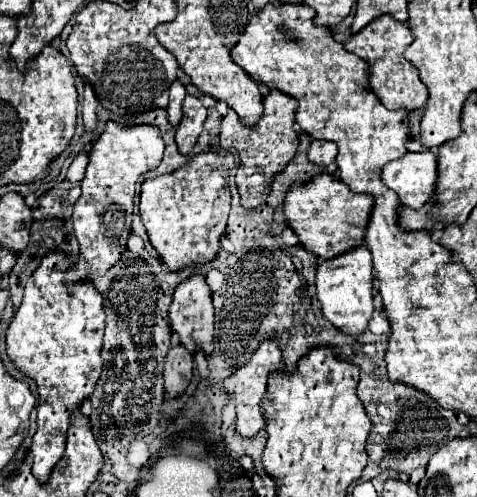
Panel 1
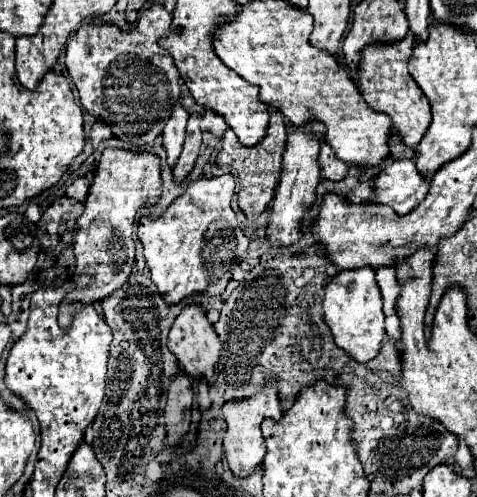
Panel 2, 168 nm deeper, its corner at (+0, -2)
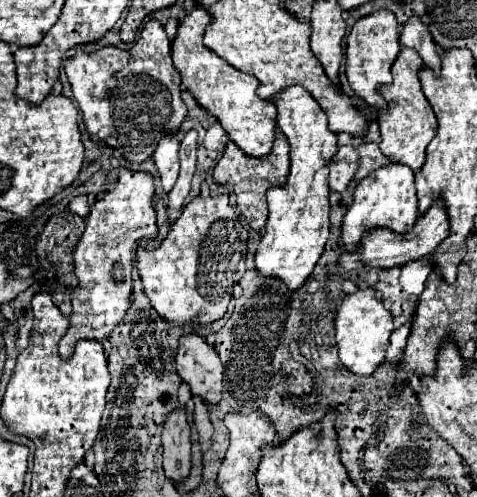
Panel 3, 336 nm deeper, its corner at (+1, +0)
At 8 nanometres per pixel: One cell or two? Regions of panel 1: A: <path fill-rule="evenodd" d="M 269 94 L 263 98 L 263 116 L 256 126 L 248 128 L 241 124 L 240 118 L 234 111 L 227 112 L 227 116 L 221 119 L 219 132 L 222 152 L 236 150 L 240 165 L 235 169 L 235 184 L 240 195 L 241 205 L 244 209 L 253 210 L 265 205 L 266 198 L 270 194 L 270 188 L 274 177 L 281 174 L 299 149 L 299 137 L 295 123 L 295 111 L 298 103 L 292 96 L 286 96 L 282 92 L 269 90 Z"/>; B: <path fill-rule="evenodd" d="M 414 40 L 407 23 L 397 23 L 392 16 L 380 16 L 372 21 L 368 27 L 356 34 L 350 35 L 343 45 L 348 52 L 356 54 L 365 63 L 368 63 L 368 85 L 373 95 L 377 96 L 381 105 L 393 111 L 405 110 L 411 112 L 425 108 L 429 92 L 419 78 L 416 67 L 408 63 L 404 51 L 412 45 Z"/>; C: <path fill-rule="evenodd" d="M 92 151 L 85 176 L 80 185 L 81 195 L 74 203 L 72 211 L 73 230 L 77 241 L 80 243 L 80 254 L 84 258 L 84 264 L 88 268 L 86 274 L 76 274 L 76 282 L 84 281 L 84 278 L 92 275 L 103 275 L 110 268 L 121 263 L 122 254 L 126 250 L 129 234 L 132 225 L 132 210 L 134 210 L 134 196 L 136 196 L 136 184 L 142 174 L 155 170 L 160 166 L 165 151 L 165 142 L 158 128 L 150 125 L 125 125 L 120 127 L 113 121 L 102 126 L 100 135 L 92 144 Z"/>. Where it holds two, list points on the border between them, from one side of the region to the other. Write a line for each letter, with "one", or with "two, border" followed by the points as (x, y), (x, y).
A: one
B: one
C: one

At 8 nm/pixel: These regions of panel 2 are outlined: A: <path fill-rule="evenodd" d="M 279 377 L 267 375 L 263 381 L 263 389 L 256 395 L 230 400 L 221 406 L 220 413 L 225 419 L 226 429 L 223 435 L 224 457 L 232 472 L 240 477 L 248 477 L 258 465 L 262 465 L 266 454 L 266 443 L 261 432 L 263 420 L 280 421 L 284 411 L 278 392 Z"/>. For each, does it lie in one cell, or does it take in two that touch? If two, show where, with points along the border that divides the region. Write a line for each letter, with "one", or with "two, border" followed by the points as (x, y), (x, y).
A: one

